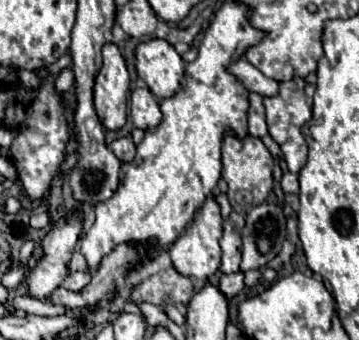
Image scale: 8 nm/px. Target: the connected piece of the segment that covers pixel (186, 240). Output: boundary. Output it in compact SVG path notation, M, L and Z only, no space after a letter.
M209 196L205 204L199 208L199 212L195 214L193 222L187 226L187 230L171 246L169 254L175 270L187 278L199 278L199 280L211 278L221 264L221 248L219 248L221 234L223 234L223 220L219 214L219 204L215 202L213 196Z

